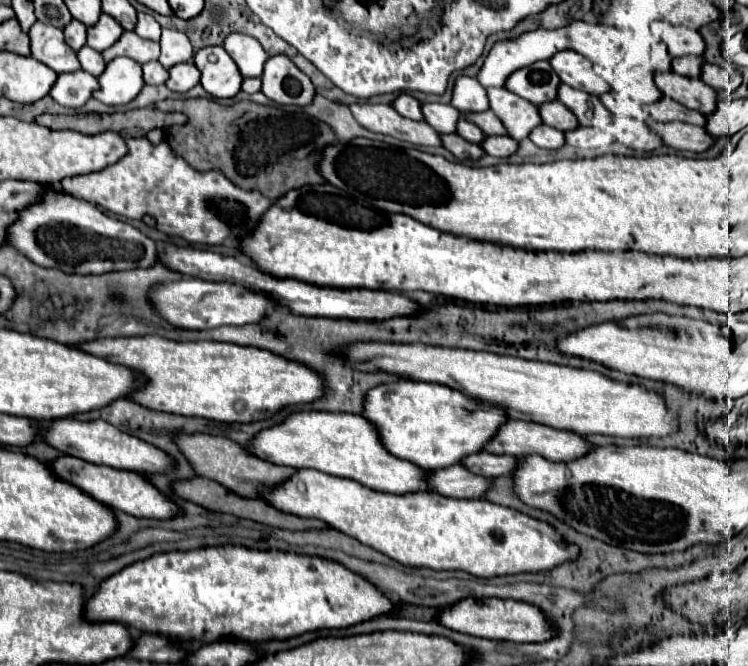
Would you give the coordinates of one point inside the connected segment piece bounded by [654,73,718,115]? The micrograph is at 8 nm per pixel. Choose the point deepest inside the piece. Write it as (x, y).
(692, 93)

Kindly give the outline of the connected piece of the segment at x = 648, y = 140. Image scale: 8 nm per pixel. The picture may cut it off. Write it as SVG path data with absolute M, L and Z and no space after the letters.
M622 117L612 121L612 135L616 141L630 149L638 151L652 151L662 145L660 137L650 131L650 127L644 121L632 119L632 117Z

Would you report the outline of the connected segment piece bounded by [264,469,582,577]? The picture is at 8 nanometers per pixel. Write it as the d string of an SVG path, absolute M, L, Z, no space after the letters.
M300 469L264 499L282 511L320 519L406 567L458 569L476 577L496 577L554 569L554 565L574 561L582 553L550 523L486 499L448 499L438 493L380 493L352 479L314 469Z

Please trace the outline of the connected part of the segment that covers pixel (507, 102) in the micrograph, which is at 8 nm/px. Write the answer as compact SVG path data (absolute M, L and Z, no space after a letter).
M490 87L488 99L490 99L490 109L502 121L508 135L516 141L522 141L524 137L528 137L528 133L542 123L538 115L538 107L510 93L504 87Z

